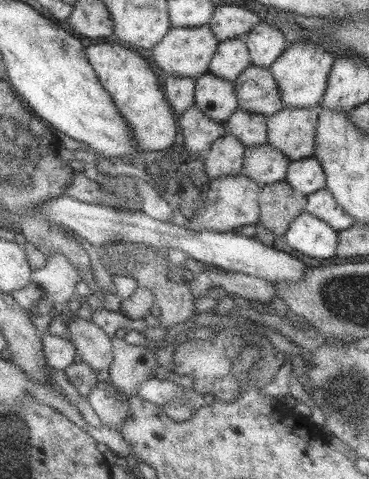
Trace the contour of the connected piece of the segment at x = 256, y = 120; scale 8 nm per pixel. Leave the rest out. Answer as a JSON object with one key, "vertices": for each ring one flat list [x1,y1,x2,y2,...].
{"vertices":[[239,107,225,123,226,132,233,135,246,147,263,145,268,140,267,117,251,113]]}

